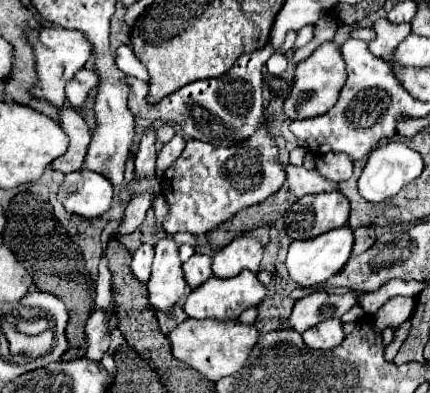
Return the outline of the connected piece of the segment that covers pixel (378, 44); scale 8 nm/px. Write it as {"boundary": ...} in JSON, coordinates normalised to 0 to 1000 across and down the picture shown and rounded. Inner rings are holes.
{"boundary":[[[888,46],[870,61],[870,76],[874,97],[856,107],[856,122],[865,122],[870,142],[916,168],[916,132],[926,112],[953,87],[953,61],[912,61],[907,51]]]}

